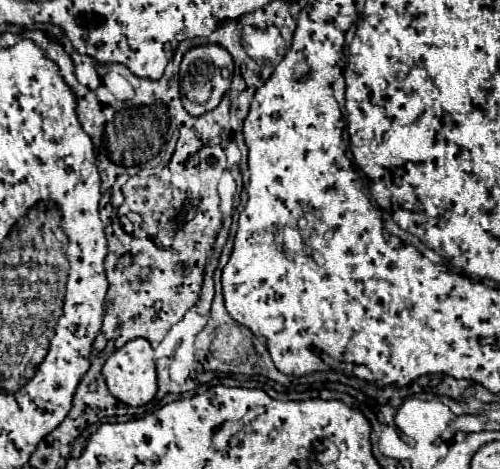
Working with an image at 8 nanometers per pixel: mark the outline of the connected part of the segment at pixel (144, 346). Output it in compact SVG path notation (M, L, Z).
M135 338L127 342L123 348L115 350L103 364L103 376L109 386L109 392L119 402L127 406L143 406L151 402L157 394L157 374L155 374L155 358L151 344L145 338Z

